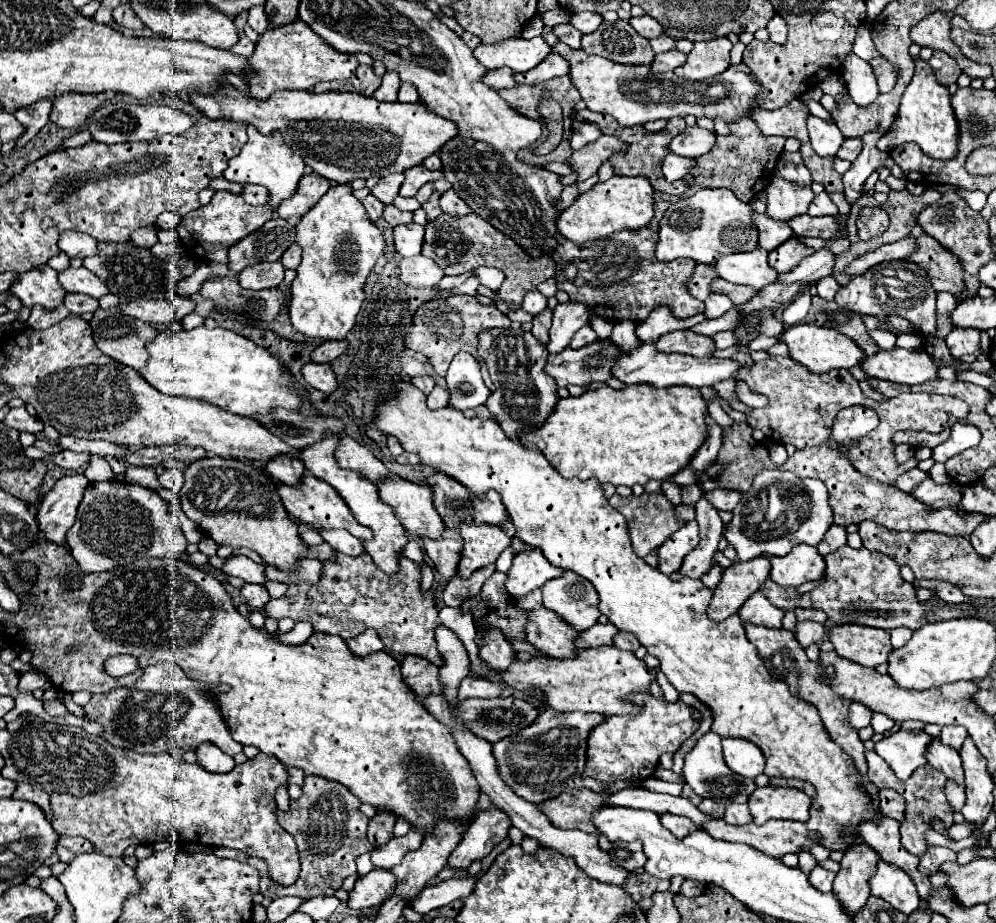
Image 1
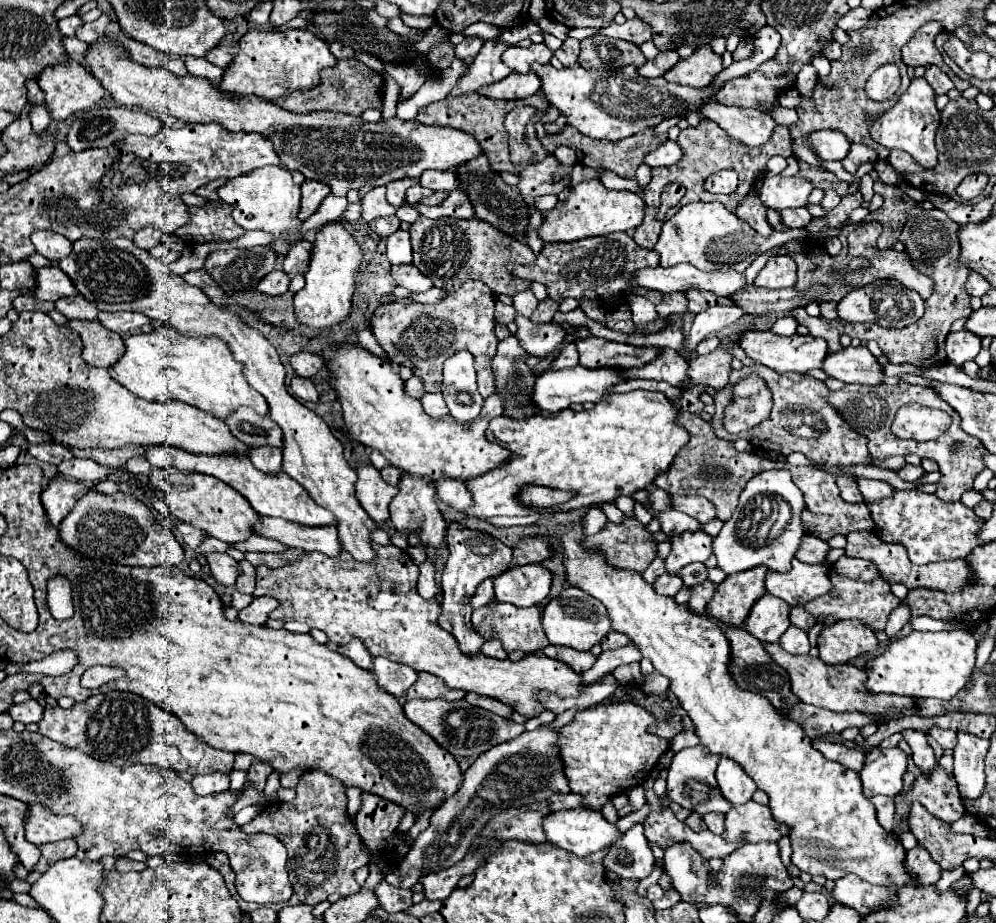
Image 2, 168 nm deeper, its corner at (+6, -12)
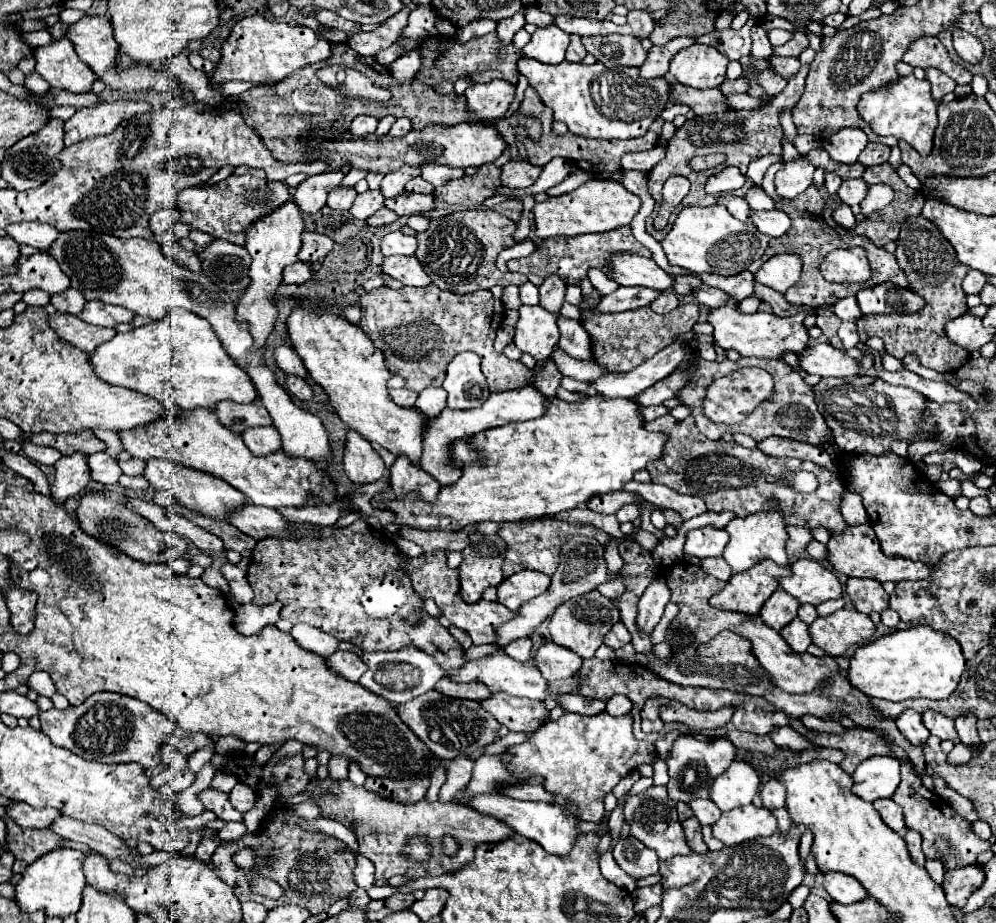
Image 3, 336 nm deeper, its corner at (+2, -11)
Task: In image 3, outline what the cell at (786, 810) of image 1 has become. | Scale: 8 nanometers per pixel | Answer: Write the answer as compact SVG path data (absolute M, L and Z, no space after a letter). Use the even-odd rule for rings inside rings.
M745 805L721 813L721 817L711 825L711 829L713 837L723 845L737 845L761 835L773 835L777 829L777 819L771 815L769 809Z

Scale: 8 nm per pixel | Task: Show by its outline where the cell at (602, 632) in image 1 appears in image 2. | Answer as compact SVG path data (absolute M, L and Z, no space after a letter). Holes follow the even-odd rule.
M549 646L545 656L555 658L555 660L563 660L565 664L571 664L571 668L575 672L589 670L597 660L595 654L589 652L589 650L587 652L579 652L579 650L571 650L571 648L559 648L559 646Z

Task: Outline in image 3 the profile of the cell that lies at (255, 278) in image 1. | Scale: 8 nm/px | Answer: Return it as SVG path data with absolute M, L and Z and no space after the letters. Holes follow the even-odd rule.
M295 261L291 265L285 267L283 271L283 283L289 283L289 285L301 285L305 281L309 281L313 277L313 271L311 271L311 263L303 263L303 261Z

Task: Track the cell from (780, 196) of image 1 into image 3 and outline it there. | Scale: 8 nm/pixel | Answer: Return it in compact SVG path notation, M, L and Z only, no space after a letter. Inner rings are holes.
M799 155L793 161L785 161L775 175L777 195L795 199L813 183L813 171L815 167L805 159L805 155Z

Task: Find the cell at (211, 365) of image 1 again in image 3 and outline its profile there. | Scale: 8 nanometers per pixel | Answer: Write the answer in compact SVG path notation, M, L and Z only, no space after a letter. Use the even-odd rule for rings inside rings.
M173 309L163 319L143 327L135 327L129 333L117 333L107 343L101 343L99 347L95 347L95 351L89 355L89 363L93 365L93 371L101 381L139 391L161 403L171 401L179 409L207 407L213 411L215 403L225 399L231 399L237 403L255 401L255 387L249 375L241 367L237 367L235 361L227 355L217 335L211 331L211 325L205 319L199 319L197 315L191 315L189 311L183 311L183 309Z

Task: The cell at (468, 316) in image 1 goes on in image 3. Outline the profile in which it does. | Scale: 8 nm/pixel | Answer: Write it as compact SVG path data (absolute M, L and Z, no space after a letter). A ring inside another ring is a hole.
M433 283L427 287L401 287L397 291L383 285L379 289L365 293L363 297L359 297L359 305L363 311L359 327L373 341L373 345L383 351L387 369L393 375L401 375L405 379L405 389L413 389L419 393L425 387L441 387L443 379L445 379L447 365L461 351L473 351L481 357L481 371L487 377L487 385L489 385L491 393L523 389L533 379L531 371L521 361L511 361L503 353L493 349L495 331L499 329L499 325L503 321L505 309L501 309L499 299L493 299L489 289L479 289L473 293L455 295L451 291L441 291Z

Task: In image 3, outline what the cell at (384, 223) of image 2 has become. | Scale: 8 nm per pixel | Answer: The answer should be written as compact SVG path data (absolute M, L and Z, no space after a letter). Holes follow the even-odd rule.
M383 207L383 209L379 209L375 215L371 215L371 217L367 219L367 223L369 223L369 225L373 225L373 227L379 227L379 225L393 223L395 219L397 219L397 215L395 215L393 211L389 211L387 207Z

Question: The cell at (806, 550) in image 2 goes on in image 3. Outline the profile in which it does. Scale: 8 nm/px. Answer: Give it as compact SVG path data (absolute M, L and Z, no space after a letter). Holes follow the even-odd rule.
M787 525L787 555L789 557L807 557L807 543L811 541L811 533L807 527L795 527Z

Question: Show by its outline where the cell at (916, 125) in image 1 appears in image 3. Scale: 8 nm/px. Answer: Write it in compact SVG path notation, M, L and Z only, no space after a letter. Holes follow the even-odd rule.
M913 75L899 77L895 83L887 83L873 93L861 95L857 103L859 115L871 125L877 135L893 135L901 141L913 145L921 155L929 155L933 149L933 131L937 127L937 103L931 97L931 87L923 79L915 79Z

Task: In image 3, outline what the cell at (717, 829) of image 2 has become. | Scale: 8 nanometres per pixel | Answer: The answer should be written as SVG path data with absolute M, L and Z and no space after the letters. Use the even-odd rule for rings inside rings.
M693 799L687 803L693 811L693 815L699 819L701 825L711 825L715 823L715 819L719 819L721 811L719 807L715 807L715 803L711 803L709 799Z

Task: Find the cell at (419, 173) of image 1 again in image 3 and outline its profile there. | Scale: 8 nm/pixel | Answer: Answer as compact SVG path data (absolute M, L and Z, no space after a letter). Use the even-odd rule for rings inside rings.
M403 165L399 167L397 171L391 171L383 177L381 181L381 187L379 191L385 195L385 197L395 197L395 195L401 195L403 189L405 189L405 183L413 177L419 175L419 167L409 167L409 165Z

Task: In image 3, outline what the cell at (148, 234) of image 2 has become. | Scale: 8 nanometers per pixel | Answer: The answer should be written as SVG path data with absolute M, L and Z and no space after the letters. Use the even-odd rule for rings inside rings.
M169 207L169 209L157 211L155 215L151 215L151 231L155 235L167 231L169 227L173 227L179 221L179 217L181 217L181 213L179 213L177 207Z

